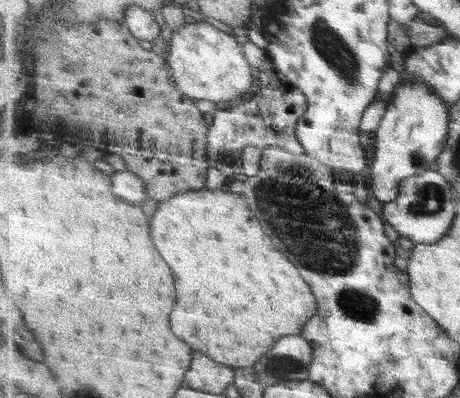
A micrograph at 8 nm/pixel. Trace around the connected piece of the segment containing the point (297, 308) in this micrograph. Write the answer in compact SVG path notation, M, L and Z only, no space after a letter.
M230 187L180 192L173 199L161 202L151 221L154 221L152 229L154 241L158 241L158 249L162 249L162 255L166 257L166 261L170 261L174 273L178 273L180 299L176 311L172 313L174 331L178 333L178 337L194 345L194 349L210 353L210 357L222 361L224 365L252 367L266 351L270 351L278 343L280 337L303 335L306 323L317 315L317 295L314 295L308 281L300 275L298 267L282 251L278 251L268 233L264 233L260 219L254 215L254 209L250 208L243 194L235 193Z

